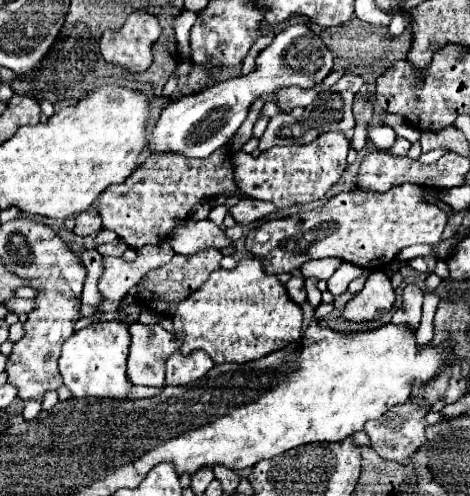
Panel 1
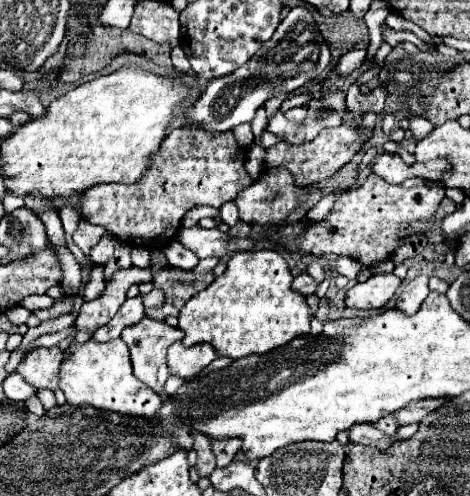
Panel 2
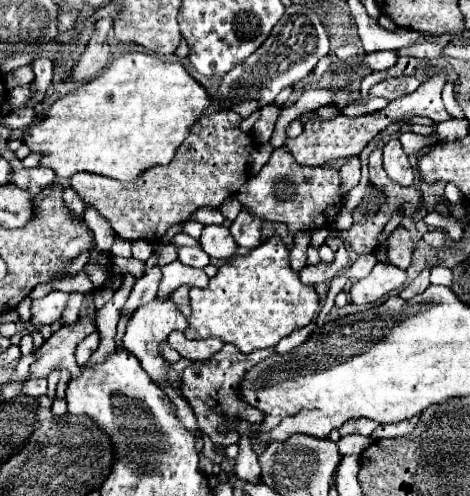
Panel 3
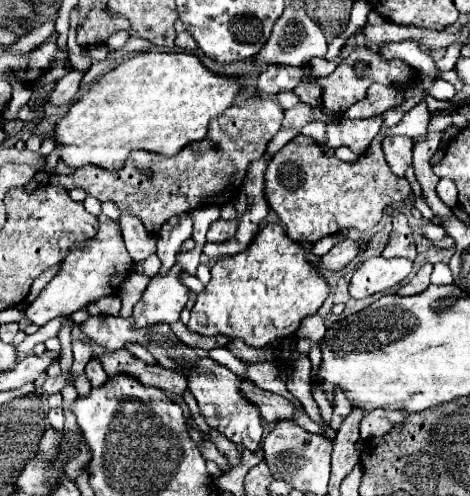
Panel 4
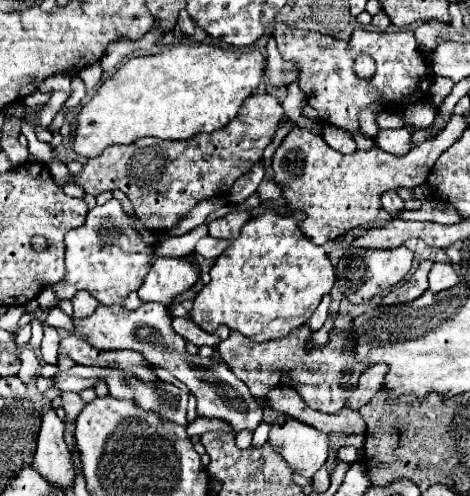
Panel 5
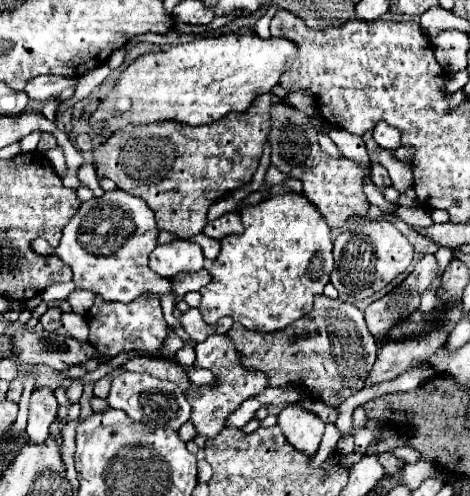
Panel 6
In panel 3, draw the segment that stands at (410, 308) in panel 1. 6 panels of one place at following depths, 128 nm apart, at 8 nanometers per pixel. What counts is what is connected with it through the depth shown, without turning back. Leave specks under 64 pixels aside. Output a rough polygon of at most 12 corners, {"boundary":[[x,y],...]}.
{"boundary":[[422,270],[400,292],[402,300],[410,300],[430,286],[430,270]]}

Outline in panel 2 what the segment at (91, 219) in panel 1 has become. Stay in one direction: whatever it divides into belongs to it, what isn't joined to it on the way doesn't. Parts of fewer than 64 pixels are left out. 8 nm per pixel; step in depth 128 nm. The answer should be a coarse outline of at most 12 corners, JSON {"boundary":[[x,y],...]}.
{"boundary":[[80,220],[72,238],[84,254],[102,238],[106,228]]}

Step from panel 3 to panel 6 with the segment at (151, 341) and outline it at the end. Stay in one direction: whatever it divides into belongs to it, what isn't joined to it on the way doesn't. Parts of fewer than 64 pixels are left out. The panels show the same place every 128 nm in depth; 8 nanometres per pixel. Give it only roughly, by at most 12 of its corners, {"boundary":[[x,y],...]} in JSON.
{"boundary":[[176,240],[156,246],[150,268],[170,280],[204,268],[202,250]]}

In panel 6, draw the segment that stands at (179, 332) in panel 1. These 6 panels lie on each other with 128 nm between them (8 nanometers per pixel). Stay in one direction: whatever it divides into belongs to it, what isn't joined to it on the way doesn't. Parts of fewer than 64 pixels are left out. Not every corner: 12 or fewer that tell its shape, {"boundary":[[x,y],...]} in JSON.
{"boundary":[[302,194],[240,212],[220,240],[208,324],[254,332],[312,312],[332,230]]}

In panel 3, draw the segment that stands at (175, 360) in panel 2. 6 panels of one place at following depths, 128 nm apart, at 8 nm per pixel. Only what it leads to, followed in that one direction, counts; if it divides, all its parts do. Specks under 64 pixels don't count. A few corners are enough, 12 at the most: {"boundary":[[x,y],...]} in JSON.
{"boundary":[[172,332],[168,344],[186,360],[204,362],[224,342],[220,338],[188,340]]}

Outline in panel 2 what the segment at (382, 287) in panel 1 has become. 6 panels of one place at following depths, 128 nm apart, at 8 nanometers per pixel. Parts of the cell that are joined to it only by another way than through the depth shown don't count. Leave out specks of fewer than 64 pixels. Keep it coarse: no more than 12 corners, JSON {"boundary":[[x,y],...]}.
{"boundary":[[374,274],[346,292],[346,306],[382,308],[402,280]]}

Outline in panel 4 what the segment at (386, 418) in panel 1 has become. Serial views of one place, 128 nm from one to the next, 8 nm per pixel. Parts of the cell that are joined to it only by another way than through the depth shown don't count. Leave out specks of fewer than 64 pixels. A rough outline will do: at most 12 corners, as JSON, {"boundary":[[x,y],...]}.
{"boundary":[[336,390],[332,428],[338,432],[344,418],[352,412],[352,404],[344,392]]}

